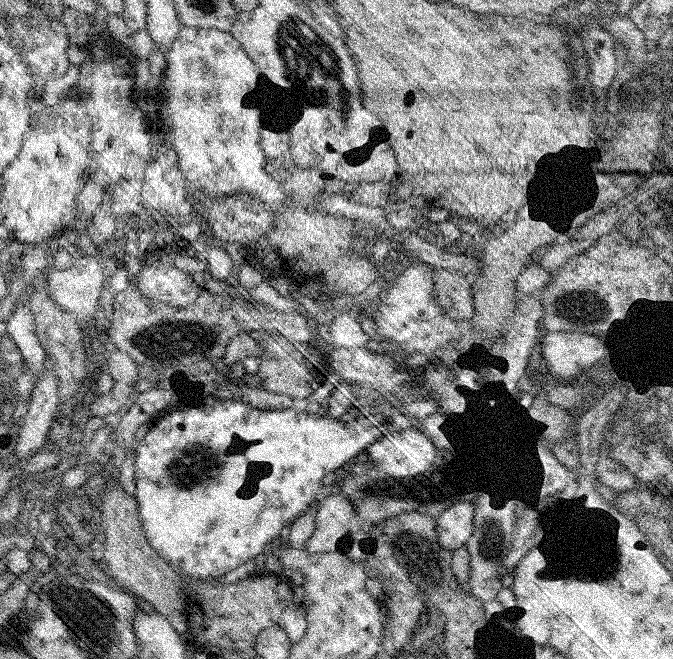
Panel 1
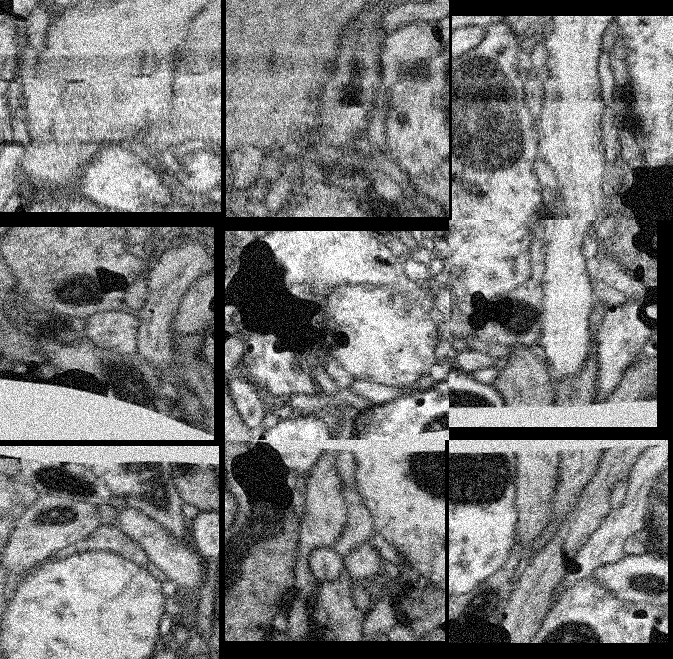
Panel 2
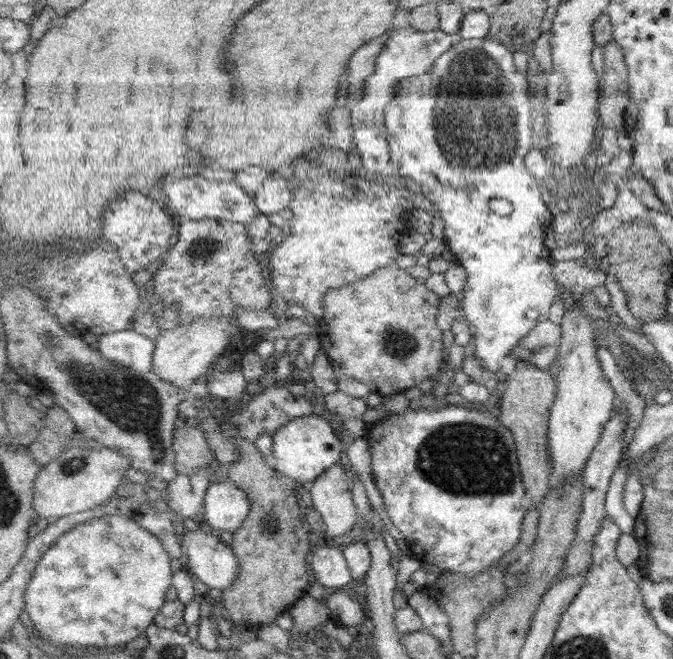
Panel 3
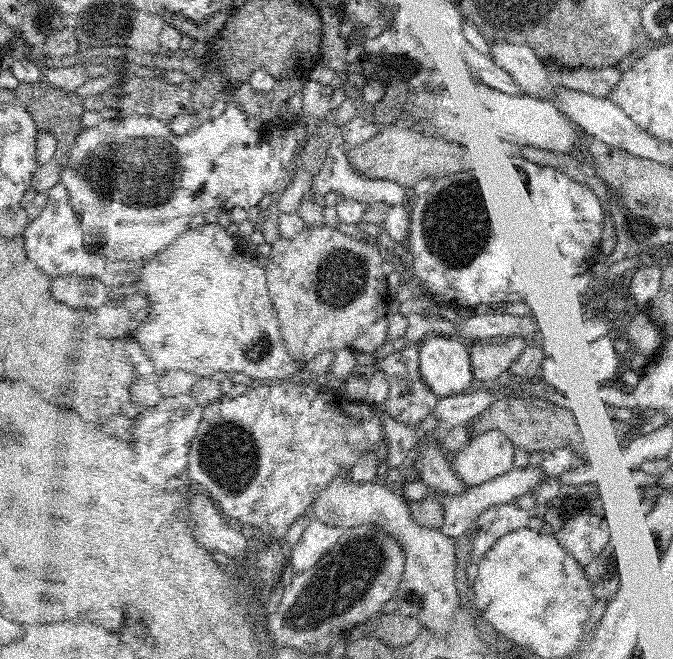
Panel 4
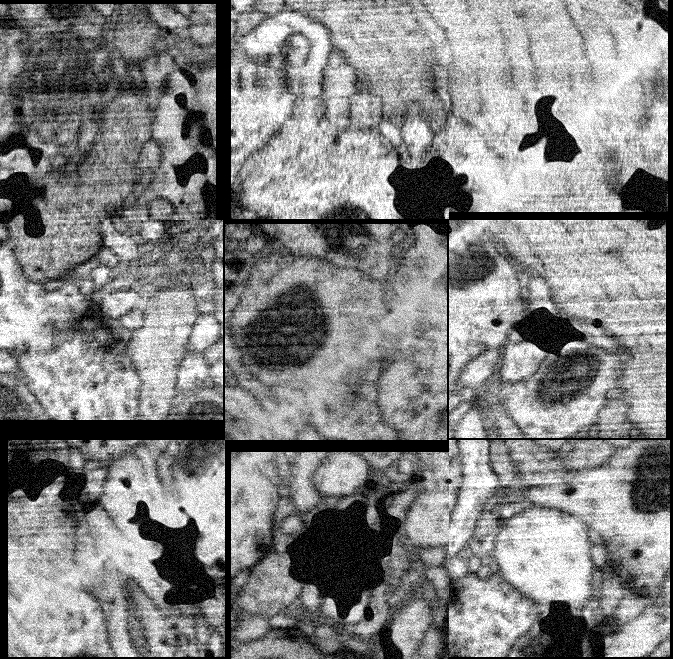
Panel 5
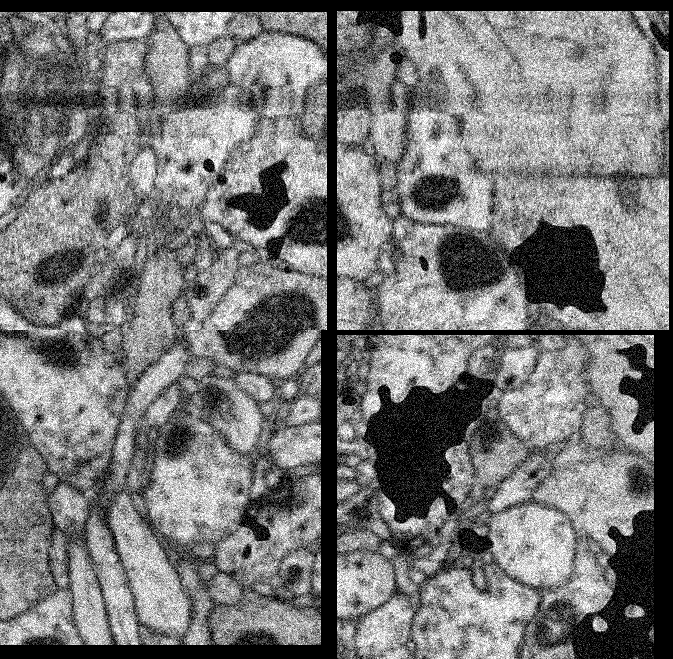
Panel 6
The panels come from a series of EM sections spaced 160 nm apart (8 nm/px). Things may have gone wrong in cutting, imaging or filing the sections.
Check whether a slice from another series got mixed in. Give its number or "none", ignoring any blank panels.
none

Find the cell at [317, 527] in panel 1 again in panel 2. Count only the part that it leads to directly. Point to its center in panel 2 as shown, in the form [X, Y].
[327, 508]

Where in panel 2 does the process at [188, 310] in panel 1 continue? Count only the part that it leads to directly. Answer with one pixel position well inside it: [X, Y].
[516, 319]

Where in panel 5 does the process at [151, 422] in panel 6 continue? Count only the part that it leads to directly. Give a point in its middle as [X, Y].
[191, 374]

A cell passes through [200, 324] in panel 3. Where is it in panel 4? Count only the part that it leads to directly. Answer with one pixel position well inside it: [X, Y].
[428, 589]

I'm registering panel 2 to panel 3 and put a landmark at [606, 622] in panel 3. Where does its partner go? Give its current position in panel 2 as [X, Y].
[600, 610]

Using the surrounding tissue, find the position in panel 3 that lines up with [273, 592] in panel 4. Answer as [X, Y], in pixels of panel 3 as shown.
[80, 319]

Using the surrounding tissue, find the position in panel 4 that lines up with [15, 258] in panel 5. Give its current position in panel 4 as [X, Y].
[312, 7]

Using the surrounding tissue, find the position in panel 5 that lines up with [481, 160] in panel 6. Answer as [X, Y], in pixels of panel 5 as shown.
[488, 136]

